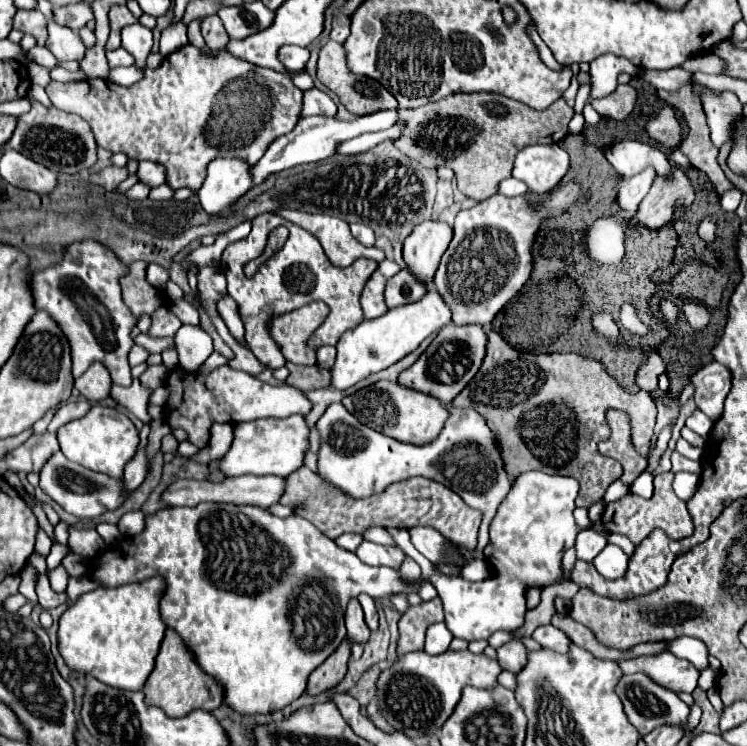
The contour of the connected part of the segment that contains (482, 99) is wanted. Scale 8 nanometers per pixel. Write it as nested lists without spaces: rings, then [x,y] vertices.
[[[458,92],[436,104],[428,104],[416,110],[400,110],[400,122],[406,122],[406,130],[402,138],[396,140],[396,146],[402,154],[420,162],[422,166],[452,168],[462,194],[474,200],[486,200],[488,196],[498,192],[498,184],[504,178],[512,176],[514,158],[522,148],[530,144],[554,144],[554,142],[564,140],[568,134],[568,122],[572,120],[572,116],[574,116],[574,110],[568,108],[562,98],[556,100],[552,106],[548,106],[546,110],[534,110],[502,94],[496,94],[494,98],[492,92],[472,92],[472,94]]]

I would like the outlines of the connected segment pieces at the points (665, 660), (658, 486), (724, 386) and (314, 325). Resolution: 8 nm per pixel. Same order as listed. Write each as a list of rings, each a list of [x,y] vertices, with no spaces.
[[[672,652],[620,660],[618,666],[624,674],[646,672],[654,682],[674,692],[692,692],[698,686],[698,676],[700,676],[700,672],[688,660],[682,660]]]
[[[672,472],[656,474],[653,480],[654,493],[650,500],[644,500],[636,494],[628,494],[628,496],[620,498],[618,502],[608,504],[604,514],[602,514],[602,522],[604,522],[606,530],[608,532],[620,532],[628,538],[636,538],[636,544],[640,544],[656,528],[664,530],[672,540],[682,540],[682,538],[690,536],[694,532],[694,524],[692,524],[692,518],[688,514],[686,502],[682,502],[674,493],[673,480],[674,474]]]
[[[712,362],[692,376],[692,384],[696,386],[696,404],[710,420],[718,420],[722,416],[722,404],[730,390],[730,378],[730,370],[720,362]]]
[[[312,302],[288,314],[274,314],[270,320],[270,336],[280,346],[286,362],[298,366],[316,366],[316,348],[308,346],[310,336],[328,316],[324,302]]]

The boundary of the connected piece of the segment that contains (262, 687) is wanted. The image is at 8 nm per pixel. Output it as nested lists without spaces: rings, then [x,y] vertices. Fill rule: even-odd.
[[[224,504],[162,508],[146,516],[146,530],[142,534],[130,536],[122,546],[106,550],[100,562],[102,566],[94,570],[92,576],[104,586],[164,576],[168,588],[160,602],[160,612],[166,626],[174,628],[186,640],[196,654],[198,666],[222,682],[226,690],[224,702],[242,714],[282,710],[302,696],[308,676],[346,636],[344,610],[350,596],[354,598],[362,592],[374,594],[374,598],[418,594],[420,584],[426,582],[418,578],[412,584],[406,582],[398,570],[366,566],[354,552],[342,550],[334,540],[326,538],[312,522],[300,516],[278,518],[258,506],[244,506],[244,514],[224,510]],[[236,590],[256,590],[256,594],[236,594]]]

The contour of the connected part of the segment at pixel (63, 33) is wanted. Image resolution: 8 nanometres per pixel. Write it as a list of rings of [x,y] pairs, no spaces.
[[[48,22],[48,40],[46,40],[46,48],[50,48],[50,52],[56,56],[58,62],[70,62],[70,60],[82,60],[86,46],[80,40],[78,32],[60,26],[56,22]]]

